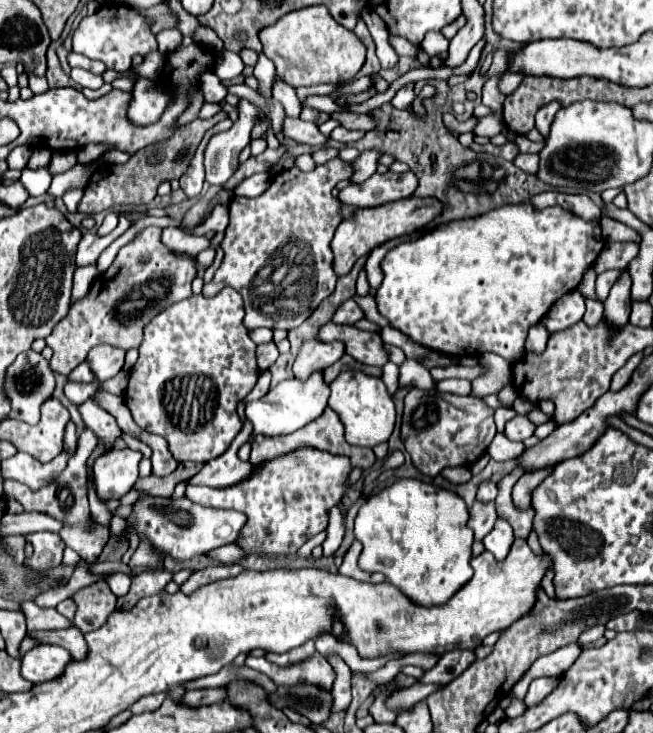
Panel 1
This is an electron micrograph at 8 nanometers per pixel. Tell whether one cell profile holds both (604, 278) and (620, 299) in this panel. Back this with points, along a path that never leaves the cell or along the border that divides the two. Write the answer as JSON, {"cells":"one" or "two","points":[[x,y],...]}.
{"cells":"two","points":[[602,303],[606,301],[606,299],[608,298],[610,289],[612,289],[612,287],[620,280],[622,271]]}

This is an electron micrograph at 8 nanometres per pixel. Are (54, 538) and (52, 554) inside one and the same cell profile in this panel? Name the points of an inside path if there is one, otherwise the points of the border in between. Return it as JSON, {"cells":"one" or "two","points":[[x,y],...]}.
{"cells":"one","points":[[50,546]]}

